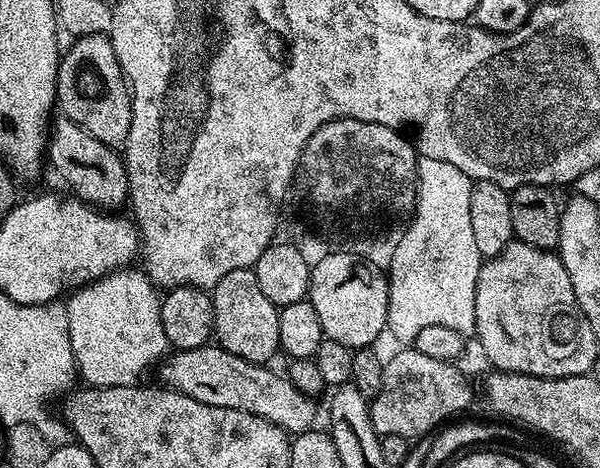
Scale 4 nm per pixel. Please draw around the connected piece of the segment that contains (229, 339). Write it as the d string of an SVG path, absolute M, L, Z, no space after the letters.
M252 269L227 272L223 280L212 287L213 331L216 341L227 352L248 362L268 363L269 357L280 351L278 307L263 296L259 280L255 280Z

